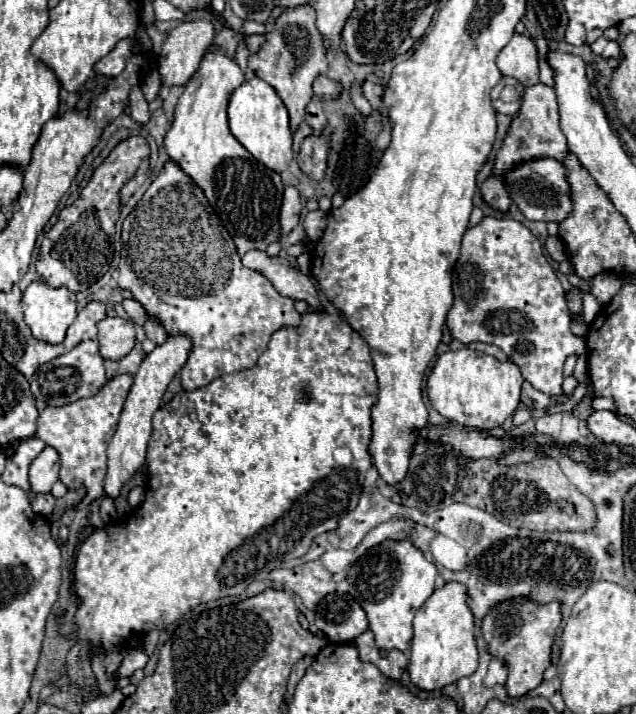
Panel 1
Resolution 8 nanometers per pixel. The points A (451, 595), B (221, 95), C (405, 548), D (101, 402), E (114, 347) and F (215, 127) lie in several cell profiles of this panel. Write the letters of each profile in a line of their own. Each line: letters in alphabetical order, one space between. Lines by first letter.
A
B F
C
D
E

